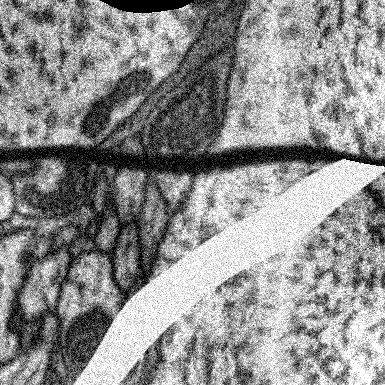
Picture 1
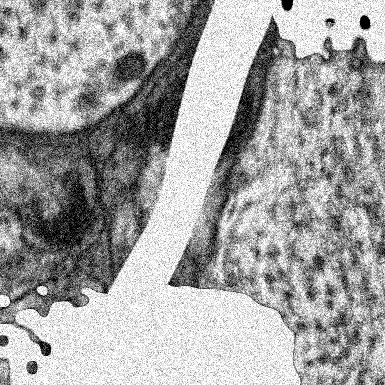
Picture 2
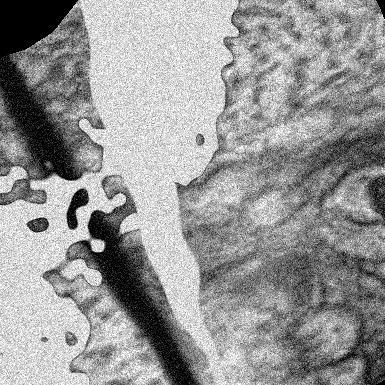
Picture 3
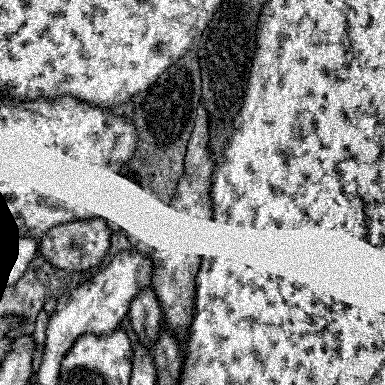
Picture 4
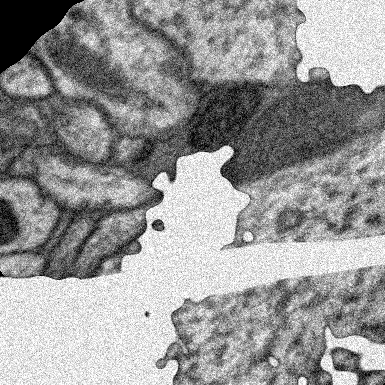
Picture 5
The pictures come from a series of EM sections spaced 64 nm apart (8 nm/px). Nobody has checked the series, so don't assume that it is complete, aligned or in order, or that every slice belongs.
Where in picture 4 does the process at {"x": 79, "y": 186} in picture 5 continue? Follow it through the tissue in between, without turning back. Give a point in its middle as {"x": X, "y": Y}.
{"x": 100, "y": 307}

